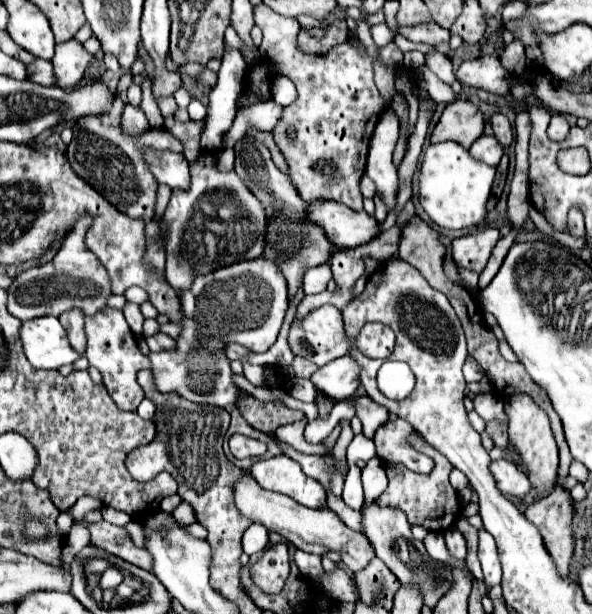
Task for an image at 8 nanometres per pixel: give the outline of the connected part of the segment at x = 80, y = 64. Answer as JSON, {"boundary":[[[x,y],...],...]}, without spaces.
{"boundary":[[[68,40],[64,44],[58,44],[56,54],[52,58],[58,88],[62,88],[62,90],[74,88],[82,80],[90,60],[92,60],[92,54],[88,54],[82,48],[82,44],[78,44],[76,40]]]}

